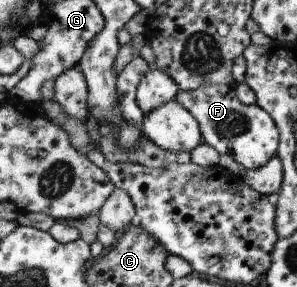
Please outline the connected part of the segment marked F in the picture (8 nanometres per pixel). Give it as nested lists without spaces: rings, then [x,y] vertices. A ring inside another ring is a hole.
[[[206,85],[195,91],[180,90],[177,101],[190,110],[191,115],[197,119],[199,123],[199,129],[201,129],[201,135],[205,143],[213,146],[219,154],[228,153],[247,170],[256,170],[265,167],[278,155],[278,151],[281,144],[281,131],[278,123],[274,120],[274,117],[263,106],[258,103],[255,105],[247,105],[240,100],[237,95],[235,85]]]

